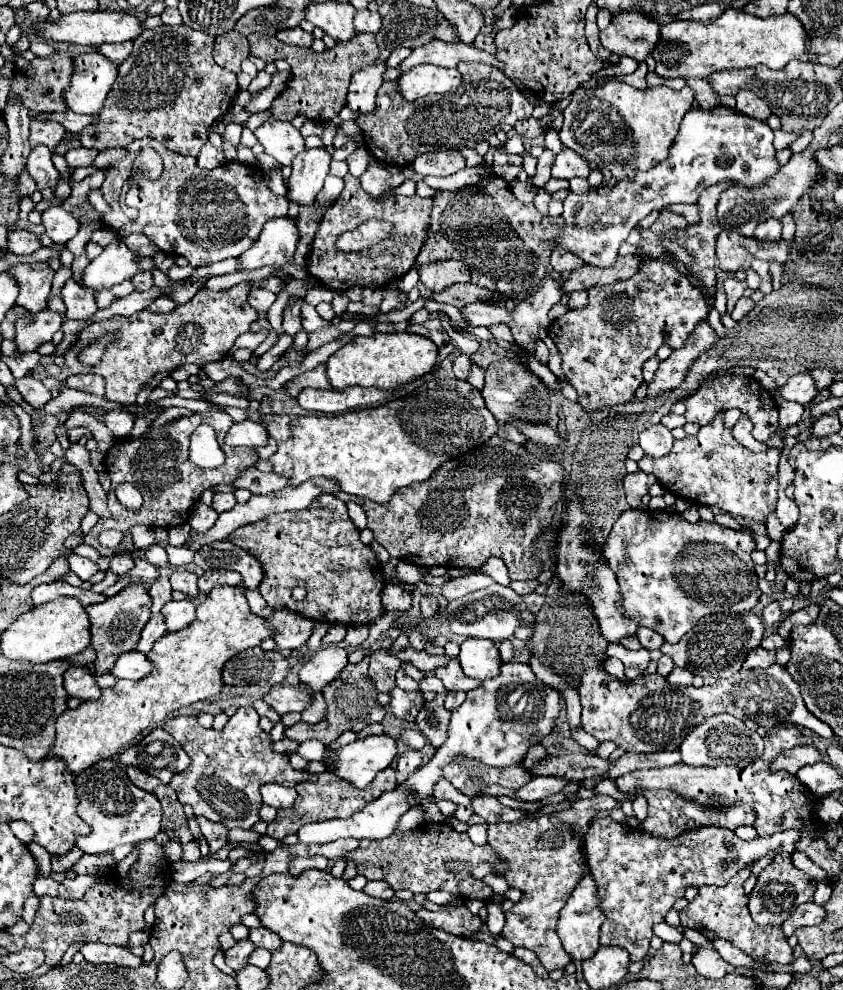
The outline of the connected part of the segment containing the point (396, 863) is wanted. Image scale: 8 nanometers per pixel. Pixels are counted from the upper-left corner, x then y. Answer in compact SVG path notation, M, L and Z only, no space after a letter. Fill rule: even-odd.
M427 823L417 829L391 835L387 839L375 841L359 841L359 847L353 853L345 855L347 861L357 863L357 873L367 879L387 881L391 889L409 889L413 893L429 893L437 889L445 889L453 895L461 895L465 899L479 899L487 901L491 897L491 887L483 881L471 877L471 869L475 863L489 861L497 865L497 873L503 875L507 863L503 857L491 849L491 845L475 845L467 833L455 831L447 823ZM397 841L397 845L395 845Z

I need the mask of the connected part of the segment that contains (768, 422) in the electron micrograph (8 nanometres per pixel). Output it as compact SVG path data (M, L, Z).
M735 373L719 375L717 379L701 385L683 403L687 407L685 419L691 423L699 423L699 425L709 425L717 411L723 411L727 407L739 407L741 413L753 421L753 425L755 425L753 437L761 443L767 441L775 433L775 429L779 427L779 409L777 409L777 401L775 401L773 393L763 389L759 381L755 381L753 377L747 377L747 375L735 375Z

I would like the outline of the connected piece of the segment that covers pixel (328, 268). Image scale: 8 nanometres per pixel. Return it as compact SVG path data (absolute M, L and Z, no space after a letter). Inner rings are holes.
M347 173L343 177L345 189L337 197L337 201L329 207L327 215L323 217L323 223L315 235L315 241L311 245L311 255L307 261L307 271L309 275L317 277L325 287L333 291L347 291L351 287L381 287L383 283L395 279L401 279L415 263L415 257L421 251L425 231L429 225L429 213L431 213L431 199L423 199L419 195L383 195L383 197L371 197L369 193L363 191L361 183L357 177ZM377 219L377 221L387 221L393 225L393 231L387 239L383 239L379 245L367 247L363 251L353 251L353 253L341 253L335 249L335 239L343 231L357 229L361 223Z

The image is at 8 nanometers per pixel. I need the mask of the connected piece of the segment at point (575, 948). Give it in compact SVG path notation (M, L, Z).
M585 871L585 875L577 883L577 887L573 889L567 905L561 909L561 915L559 915L557 935L559 935L565 951L577 961L593 957L593 953L599 949L599 927L603 921L605 921L605 913L599 905L597 885L593 883L593 877L589 875L589 871Z

